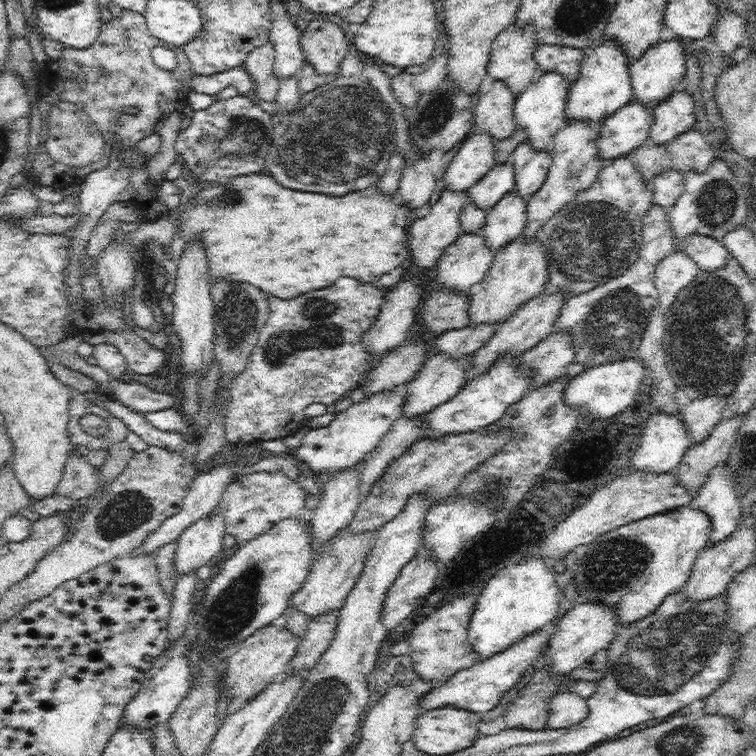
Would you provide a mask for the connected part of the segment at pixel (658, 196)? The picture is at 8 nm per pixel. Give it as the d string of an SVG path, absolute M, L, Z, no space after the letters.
M674 169L660 173L650 183L653 205L671 208L676 204L685 186L685 176Z

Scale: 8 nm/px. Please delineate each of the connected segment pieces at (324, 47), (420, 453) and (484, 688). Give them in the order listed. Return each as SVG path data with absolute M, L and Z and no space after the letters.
M326 19L311 20L307 27L301 31L299 44L302 47L306 62L310 63L318 74L334 77L340 70L340 62L348 56L348 41L342 28Z
M483 428L476 432L446 434L440 438L425 436L416 440L400 458L396 458L397 460L384 470L384 474L370 488L368 496L361 500L356 514L350 521L350 532L358 534L358 532L379 531L384 524L394 520L404 510L408 500L418 492L425 492L432 505L448 500L467 473L472 472L486 462L487 458L501 451L502 446L510 437L509 428L500 428L500 430Z
M551 627L536 630L536 632L520 638L516 644L509 646L505 652L500 652L490 659L480 659L470 668L454 674L446 682L437 683L431 691L424 695L422 702L419 703L421 710L424 712L424 710L432 710L432 708L453 706L478 715L489 712L504 697L505 692L518 684L524 672L530 666L542 662L552 630Z

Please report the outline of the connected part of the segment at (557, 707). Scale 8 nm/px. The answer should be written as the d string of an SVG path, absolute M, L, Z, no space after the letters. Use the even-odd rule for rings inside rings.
M572 690L558 693L549 703L547 727L550 729L566 729L588 717L587 700Z

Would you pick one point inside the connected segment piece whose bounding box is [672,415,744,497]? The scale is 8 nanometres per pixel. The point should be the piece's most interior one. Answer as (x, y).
(700, 458)

